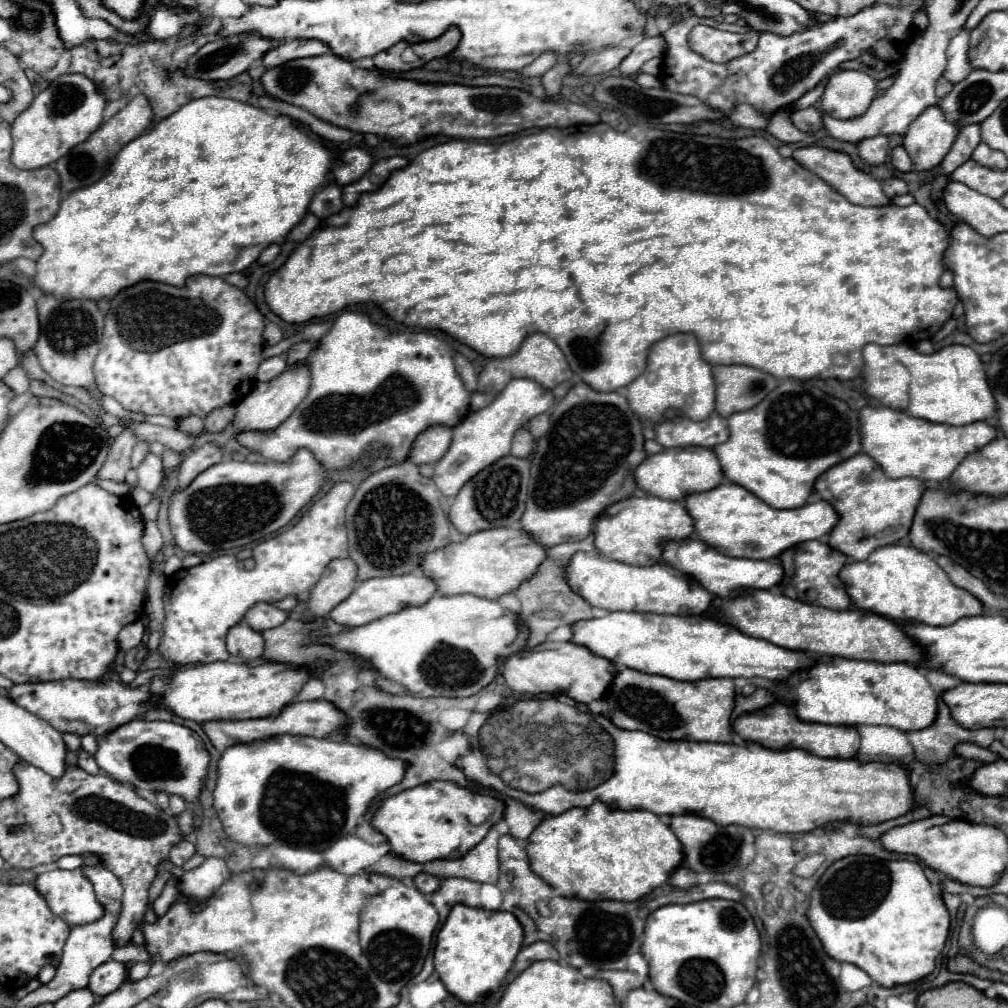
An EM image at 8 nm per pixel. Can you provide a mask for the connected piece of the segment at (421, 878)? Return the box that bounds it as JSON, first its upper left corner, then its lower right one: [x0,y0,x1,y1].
[413,874,439,894]

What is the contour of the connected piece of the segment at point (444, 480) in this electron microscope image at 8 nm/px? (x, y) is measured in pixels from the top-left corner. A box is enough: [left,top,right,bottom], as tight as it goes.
[433,378,555,498]

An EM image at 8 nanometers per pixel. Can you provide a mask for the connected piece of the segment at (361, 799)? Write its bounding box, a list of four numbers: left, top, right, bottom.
[213,736,407,852]

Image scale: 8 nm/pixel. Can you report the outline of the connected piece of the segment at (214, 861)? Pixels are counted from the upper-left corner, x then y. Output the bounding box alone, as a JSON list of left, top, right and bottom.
[179,858,229,900]

